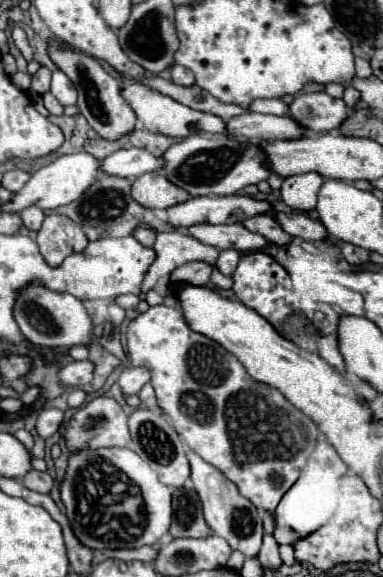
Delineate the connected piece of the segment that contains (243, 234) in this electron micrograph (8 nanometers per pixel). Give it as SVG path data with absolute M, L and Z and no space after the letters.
M240 223L232 225L192 225L188 229L192 237L198 241L222 249L234 249L234 251L258 251L268 245L268 239L260 233L252 233L244 229Z

